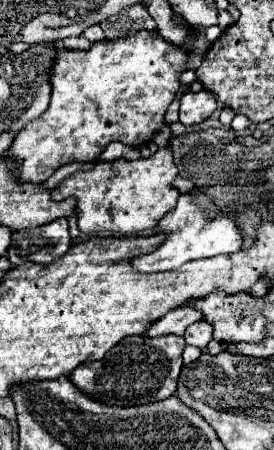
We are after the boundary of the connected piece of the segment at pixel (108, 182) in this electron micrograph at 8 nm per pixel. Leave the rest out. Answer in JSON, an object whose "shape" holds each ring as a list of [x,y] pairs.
{"shape":[[[169,125],[154,134],[157,152],[149,158],[139,158],[137,162],[115,160],[115,162],[97,162],[91,170],[79,170],[67,176],[53,192],[53,200],[65,200],[75,196],[77,206],[77,226],[85,234],[113,230],[121,234],[135,234],[143,230],[151,230],[159,224],[159,220],[171,212],[177,204],[179,192],[171,186],[177,176],[177,168],[173,164],[173,156],[169,150],[171,129]]]}

